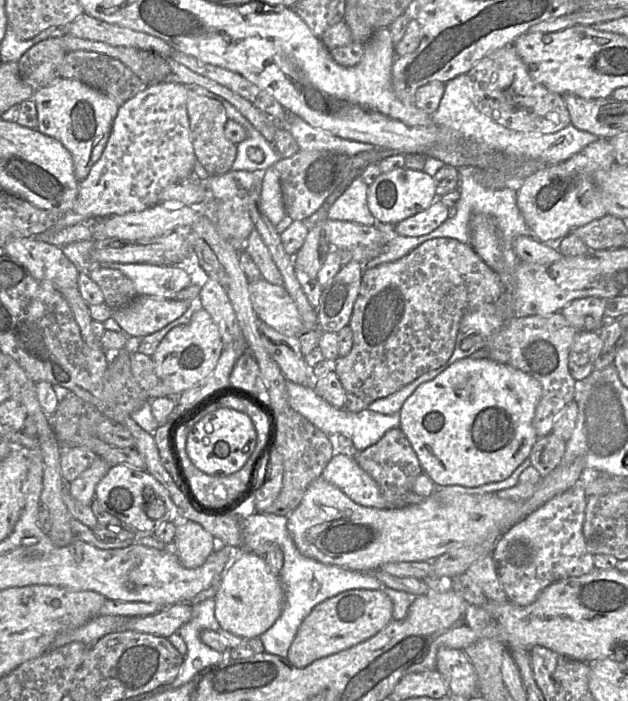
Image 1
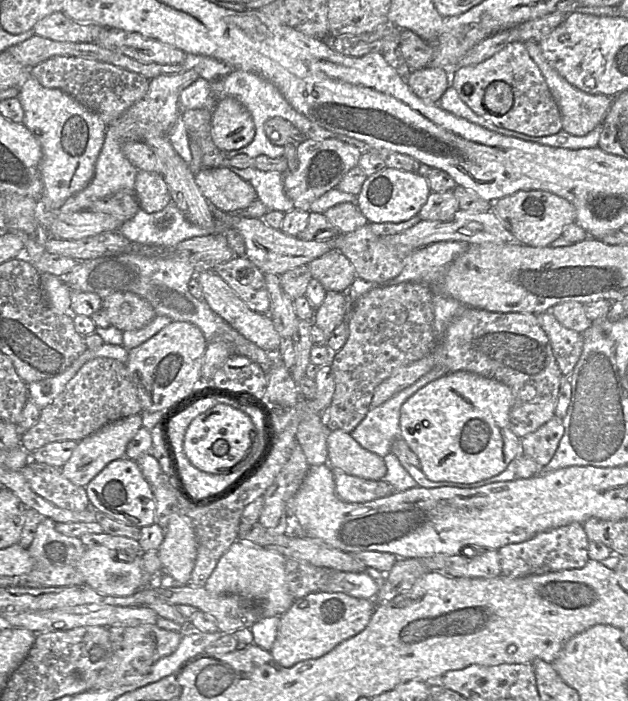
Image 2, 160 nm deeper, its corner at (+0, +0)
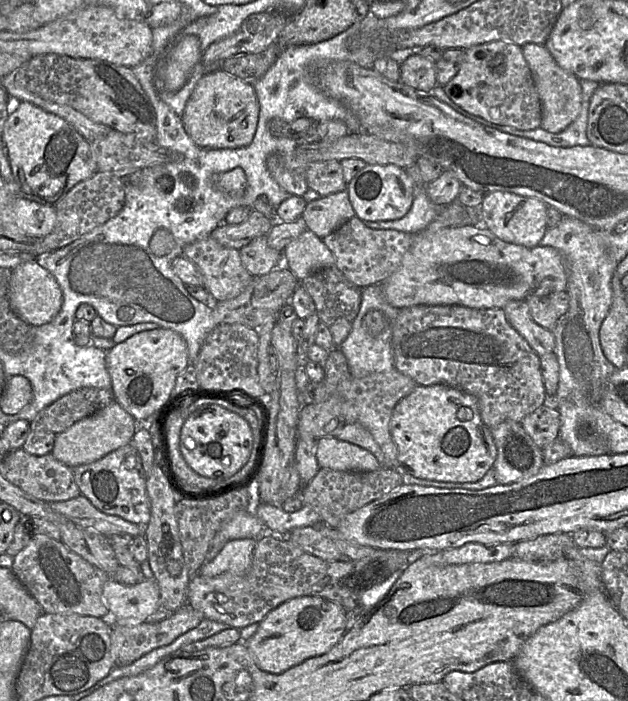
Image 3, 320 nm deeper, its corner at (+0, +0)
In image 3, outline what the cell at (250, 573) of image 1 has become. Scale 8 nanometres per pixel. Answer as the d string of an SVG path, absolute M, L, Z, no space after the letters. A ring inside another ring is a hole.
M252 538L228 541L214 559L205 562L197 574L214 577L224 572L244 574L251 565L257 540Z

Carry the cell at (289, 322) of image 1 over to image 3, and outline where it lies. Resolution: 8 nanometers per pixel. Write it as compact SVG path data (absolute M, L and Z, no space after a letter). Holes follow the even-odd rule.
M210 236L186 245L183 249L183 256L197 266L203 276L203 287L214 301L235 298L251 283L254 277L243 266L238 250L224 247Z

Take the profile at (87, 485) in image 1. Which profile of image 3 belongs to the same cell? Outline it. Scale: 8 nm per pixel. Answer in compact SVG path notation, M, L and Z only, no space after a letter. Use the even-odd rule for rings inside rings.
M114 401L92 415L77 421L67 430L56 434L51 454L71 468L92 463L129 444L136 431L137 420L117 401Z

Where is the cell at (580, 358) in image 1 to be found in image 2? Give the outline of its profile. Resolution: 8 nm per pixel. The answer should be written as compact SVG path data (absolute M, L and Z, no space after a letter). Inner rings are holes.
M551 312L538 314L537 319L550 340L562 375L569 376L583 350L582 334L561 325Z

